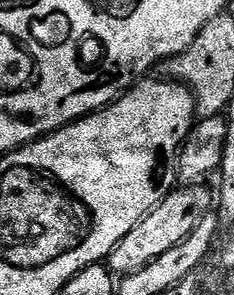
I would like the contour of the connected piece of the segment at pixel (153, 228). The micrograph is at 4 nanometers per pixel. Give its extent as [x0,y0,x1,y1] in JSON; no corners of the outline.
[106,185,214,276]

